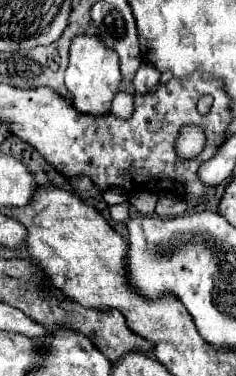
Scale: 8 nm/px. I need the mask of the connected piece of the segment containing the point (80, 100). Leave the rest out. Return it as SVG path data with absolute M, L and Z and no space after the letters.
M80 34L72 38L70 64L66 68L66 86L70 90L72 104L80 112L94 114L94 116L110 112L110 104L120 88L120 80L122 80L122 74L120 74L118 54L112 48L108 48L98 34L92 34L92 36Z

